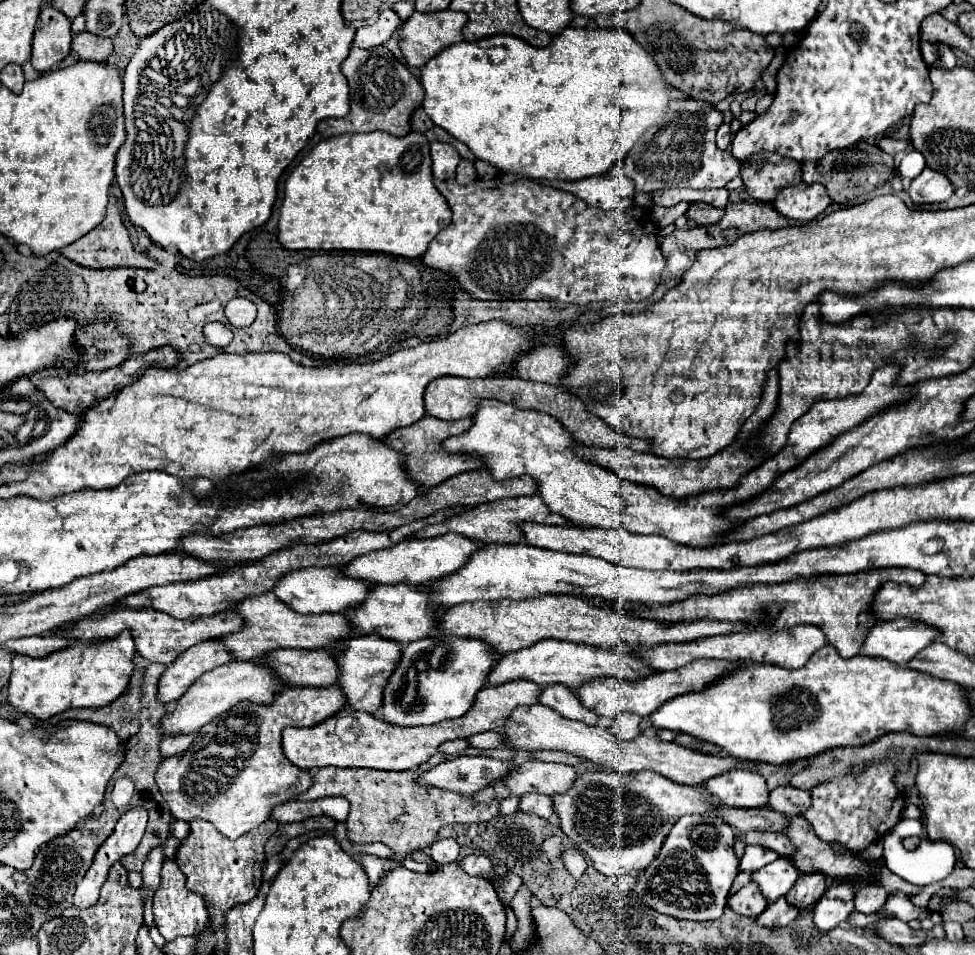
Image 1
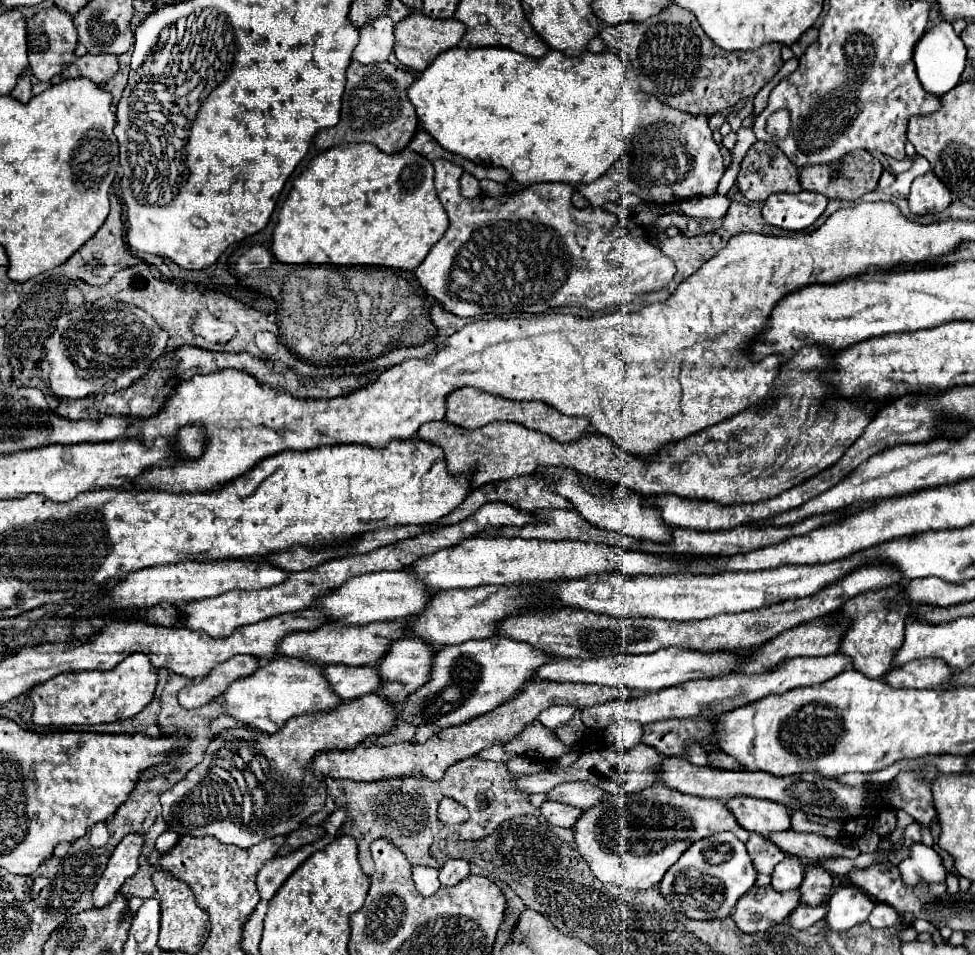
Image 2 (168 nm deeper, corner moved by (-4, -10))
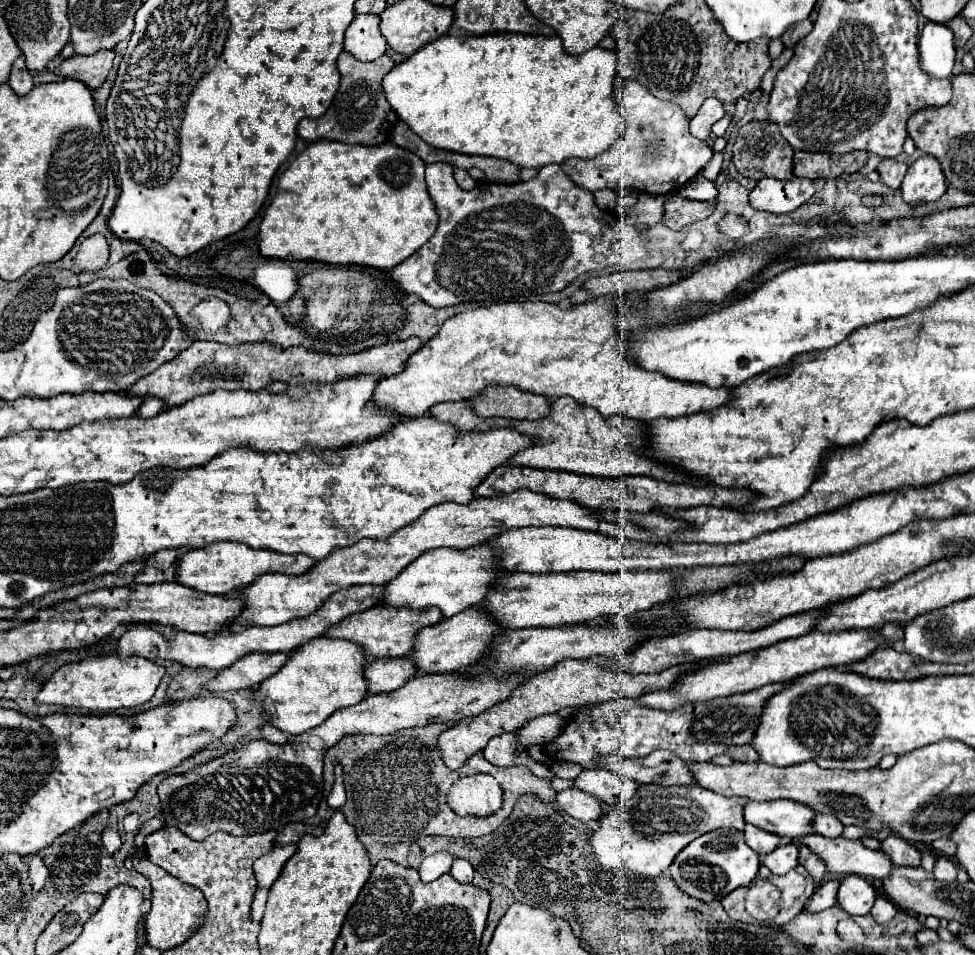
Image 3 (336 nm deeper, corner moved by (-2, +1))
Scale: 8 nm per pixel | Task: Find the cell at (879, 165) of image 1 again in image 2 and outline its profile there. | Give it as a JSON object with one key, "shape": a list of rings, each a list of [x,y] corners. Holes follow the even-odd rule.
{"shape":[[[852,151],[840,161],[828,163],[828,165],[808,165],[800,169],[800,185],[804,191],[820,193],[828,199],[836,201],[858,201],[864,193],[870,193],[876,189],[880,175],[884,167],[882,163],[868,151]]]}

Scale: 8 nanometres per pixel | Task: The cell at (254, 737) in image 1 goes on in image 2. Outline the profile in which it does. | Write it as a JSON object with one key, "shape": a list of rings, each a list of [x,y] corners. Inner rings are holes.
{"shape":[[[372,693],[344,701],[334,709],[296,715],[272,735],[254,727],[224,729],[210,741],[202,763],[160,795],[168,829],[178,835],[212,835],[220,843],[238,845],[242,849],[268,837],[288,835],[298,829],[306,817],[320,811],[326,801],[324,779],[306,771],[306,763],[320,751],[352,749],[392,729],[394,721],[396,709]],[[220,761],[254,761],[254,773],[248,769],[244,773],[234,765],[224,769]]]}

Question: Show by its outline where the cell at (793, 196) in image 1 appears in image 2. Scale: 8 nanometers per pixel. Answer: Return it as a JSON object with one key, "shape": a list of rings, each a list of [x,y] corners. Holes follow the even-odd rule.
{"shape":[[[800,191],[796,195],[776,193],[766,199],[766,203],[762,207],[762,215],[764,215],[766,223],[770,223],[774,227],[788,229],[788,231],[802,231],[802,229],[808,229],[824,213],[826,205],[828,205],[828,199],[820,193],[810,193],[810,191]]]}

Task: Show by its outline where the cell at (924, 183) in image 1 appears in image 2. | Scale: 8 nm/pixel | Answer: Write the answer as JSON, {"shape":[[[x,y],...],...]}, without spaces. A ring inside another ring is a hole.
{"shape":[[[930,171],[914,179],[908,203],[914,215],[936,215],[952,203],[952,195],[944,187],[944,183],[940,183],[940,179],[936,179],[936,175]]]}

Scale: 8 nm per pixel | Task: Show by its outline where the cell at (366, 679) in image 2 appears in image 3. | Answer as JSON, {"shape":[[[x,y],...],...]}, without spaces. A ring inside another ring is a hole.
{"shape":[[[378,658],[366,668],[368,690],[372,694],[394,692],[416,676],[416,664],[406,658]]]}

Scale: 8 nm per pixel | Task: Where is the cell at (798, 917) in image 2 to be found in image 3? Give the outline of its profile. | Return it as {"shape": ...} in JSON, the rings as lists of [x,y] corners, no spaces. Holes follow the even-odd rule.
{"shape":[[[826,880],[826,882],[822,882],[822,886],[812,894],[812,898],[810,898],[806,910],[820,912],[820,910],[826,910],[826,908],[834,906],[834,904],[836,904],[838,886],[840,886],[838,880]]]}

